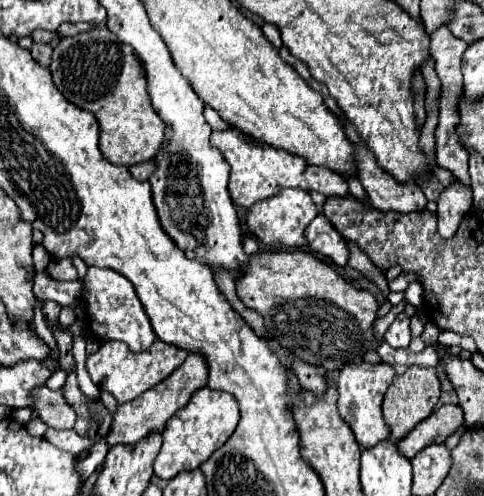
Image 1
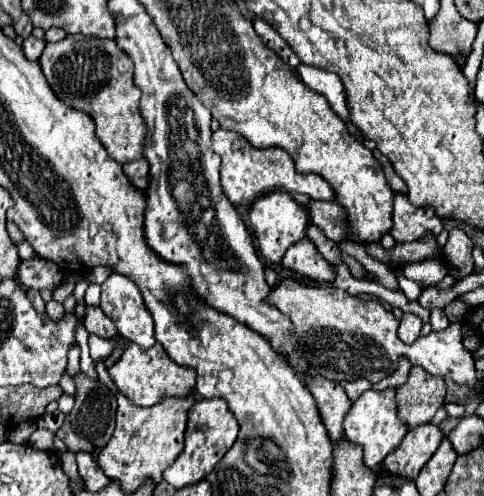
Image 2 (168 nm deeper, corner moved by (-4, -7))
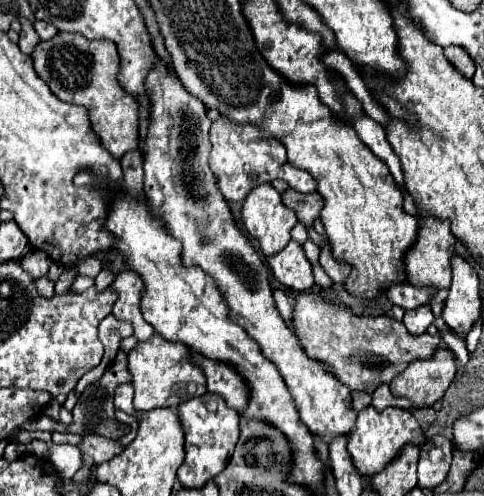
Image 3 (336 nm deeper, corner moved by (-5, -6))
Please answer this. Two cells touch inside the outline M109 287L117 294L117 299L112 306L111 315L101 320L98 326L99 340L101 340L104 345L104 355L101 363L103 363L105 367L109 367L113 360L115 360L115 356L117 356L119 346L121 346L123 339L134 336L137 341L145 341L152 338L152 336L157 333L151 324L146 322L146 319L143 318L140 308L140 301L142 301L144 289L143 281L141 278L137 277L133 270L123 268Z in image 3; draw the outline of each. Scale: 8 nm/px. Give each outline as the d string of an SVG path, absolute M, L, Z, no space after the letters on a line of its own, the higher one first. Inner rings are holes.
M123 268L109 287L117 294L111 315L120 321L131 324L133 336L137 341L145 341L152 338L157 332L143 318L140 308L144 289L142 279L137 277L133 270Z
M109 315L100 321L98 336L104 345L104 355L101 363L105 367L109 367L113 360L115 360L115 356L117 356L121 341L129 338L129 336L133 336L132 325L116 319L113 315Z

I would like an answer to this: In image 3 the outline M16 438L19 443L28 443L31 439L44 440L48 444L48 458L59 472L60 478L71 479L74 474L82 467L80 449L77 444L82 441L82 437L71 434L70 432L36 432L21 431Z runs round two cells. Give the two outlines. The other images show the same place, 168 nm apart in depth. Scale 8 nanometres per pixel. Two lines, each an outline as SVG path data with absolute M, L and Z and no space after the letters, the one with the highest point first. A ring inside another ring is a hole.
M21 431L18 432L16 438L18 438L19 443L28 443L35 438L44 440L50 450L50 454L48 454L49 461L59 472L60 478L71 479L82 467L81 453L77 445L55 444L51 438L51 432Z
M51 432L52 441L61 445L77 445L82 441L82 437L70 432Z

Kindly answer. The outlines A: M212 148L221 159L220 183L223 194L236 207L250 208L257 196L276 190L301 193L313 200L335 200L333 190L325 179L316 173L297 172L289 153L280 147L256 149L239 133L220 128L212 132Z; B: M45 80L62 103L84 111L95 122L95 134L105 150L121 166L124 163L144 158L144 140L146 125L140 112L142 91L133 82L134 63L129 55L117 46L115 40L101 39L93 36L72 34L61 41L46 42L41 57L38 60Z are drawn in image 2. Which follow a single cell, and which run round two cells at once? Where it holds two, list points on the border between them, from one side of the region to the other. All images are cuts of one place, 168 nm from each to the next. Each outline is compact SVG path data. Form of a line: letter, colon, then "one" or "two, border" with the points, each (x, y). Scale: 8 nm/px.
A: one
B: one

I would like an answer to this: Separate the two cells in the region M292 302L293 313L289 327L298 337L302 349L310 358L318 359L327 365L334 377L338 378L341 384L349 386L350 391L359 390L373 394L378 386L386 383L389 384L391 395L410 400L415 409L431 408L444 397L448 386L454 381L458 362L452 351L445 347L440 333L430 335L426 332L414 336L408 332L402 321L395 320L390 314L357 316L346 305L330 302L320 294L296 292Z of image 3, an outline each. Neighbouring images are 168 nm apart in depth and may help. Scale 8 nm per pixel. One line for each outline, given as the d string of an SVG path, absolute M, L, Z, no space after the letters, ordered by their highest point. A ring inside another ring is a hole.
M296 292L292 302L293 313L289 327L298 337L302 349L310 358L318 359L327 365L334 377L338 378L341 384L349 386L350 391L359 390L373 394L378 386L384 383L390 384L393 378L402 374L410 362L433 358L433 354L445 346L440 333L430 335L426 332L420 336L414 336L408 332L402 321L395 320L390 314L357 316L346 305L330 302L320 294L308 292Z
M443 346L433 358L415 360L389 384L391 395L405 398L415 409L431 408L444 397L448 386L454 381L458 362L450 349Z

